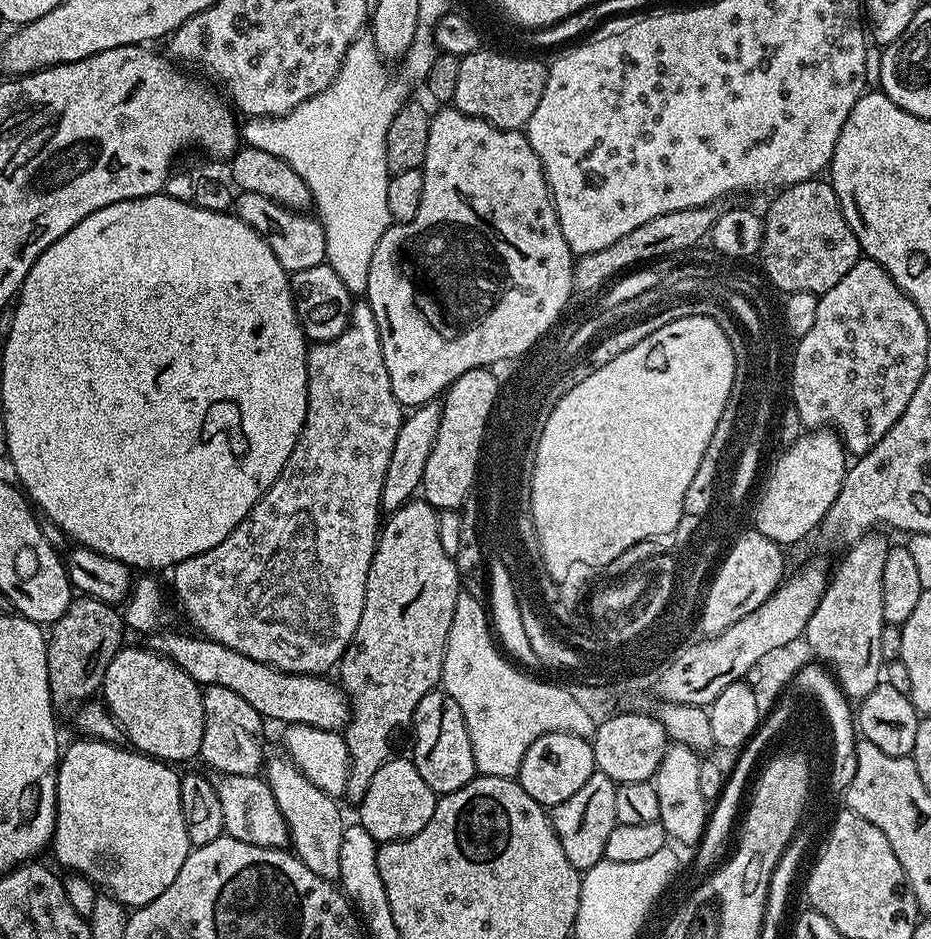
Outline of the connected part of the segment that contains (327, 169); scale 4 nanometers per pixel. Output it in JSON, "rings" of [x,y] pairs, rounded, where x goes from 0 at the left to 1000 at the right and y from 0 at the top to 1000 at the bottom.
{"rings":[[[388,40],[381,43],[376,49],[376,53],[372,53],[369,65],[359,83],[359,87],[354,92],[350,92],[350,96],[337,100],[337,104],[324,109],[324,113],[311,117],[311,121],[295,126],[291,124],[273,124],[263,127],[260,132],[260,149],[265,157],[286,160],[286,164],[290,164],[300,170],[306,170],[316,181],[316,185],[320,185],[320,190],[324,190],[329,194],[329,198],[333,198],[337,222],[342,227],[342,232],[347,239],[348,248],[350,249],[349,278],[357,284],[359,292],[363,292],[363,296],[367,296],[367,300],[372,300],[372,305],[379,313],[394,312],[397,275],[402,275],[402,266],[406,266],[406,258],[410,253],[410,249],[418,247],[419,240],[422,237],[419,219],[415,219],[415,198],[417,197],[417,188],[419,186],[417,174],[415,173],[415,138],[419,138],[419,130],[423,130],[423,121],[427,121],[427,117],[436,110],[436,102],[434,102],[433,87],[420,85],[417,82],[416,76],[418,77],[418,73],[410,67],[398,42]]]}

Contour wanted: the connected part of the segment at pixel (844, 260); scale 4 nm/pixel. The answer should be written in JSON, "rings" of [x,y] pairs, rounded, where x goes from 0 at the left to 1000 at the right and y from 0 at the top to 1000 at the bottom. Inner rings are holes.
{"rings":[[[878,190],[874,192],[867,192],[866,194],[857,194],[856,196],[845,197],[841,202],[832,206],[834,214],[825,222],[825,227],[820,227],[818,233],[821,235],[821,257],[814,269],[814,277],[821,280],[820,293],[823,295],[824,301],[830,307],[839,307],[842,313],[847,311],[875,311],[878,313],[892,309],[892,305],[897,305],[908,292],[913,288],[913,283],[917,283],[926,275],[924,267],[924,259],[917,249],[917,245],[913,245],[913,241],[909,236],[909,232],[902,223],[902,216],[898,210],[898,204],[894,200],[893,195],[888,191]]]}

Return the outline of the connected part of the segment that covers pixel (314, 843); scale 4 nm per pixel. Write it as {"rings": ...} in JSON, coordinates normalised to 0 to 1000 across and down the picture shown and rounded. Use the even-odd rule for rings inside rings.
{"rings":[[[300,804],[287,806],[281,825],[294,846],[294,854],[299,854],[299,863],[303,863],[303,869],[307,871],[313,906],[347,937],[364,938],[364,909],[372,872],[361,857],[364,856],[362,849],[352,848],[347,839],[337,837],[313,805]]]}

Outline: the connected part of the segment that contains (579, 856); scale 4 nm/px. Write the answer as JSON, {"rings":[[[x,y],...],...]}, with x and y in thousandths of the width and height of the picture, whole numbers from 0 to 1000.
{"rings":[[[641,820],[636,823],[629,837],[621,841],[621,846],[615,846],[612,850],[608,850],[608,854],[598,856],[592,862],[593,879],[599,888],[599,897],[604,897],[608,914],[612,914],[614,921],[621,925],[629,927],[649,915],[651,892],[655,892],[655,884],[660,884],[663,880],[660,867],[662,836],[662,832]]]}

